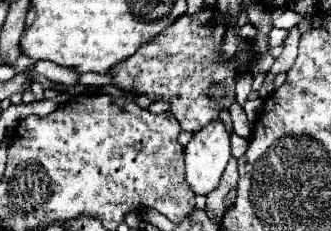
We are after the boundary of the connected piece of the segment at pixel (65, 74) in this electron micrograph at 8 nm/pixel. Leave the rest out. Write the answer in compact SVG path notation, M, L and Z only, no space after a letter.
M38 61L34 65L36 73L38 75L44 75L52 81L58 81L58 83L66 83L66 85L74 85L78 83L80 79L80 73L76 69L68 69L68 67L60 67L60 65L52 65L52 63L46 63L46 61Z

